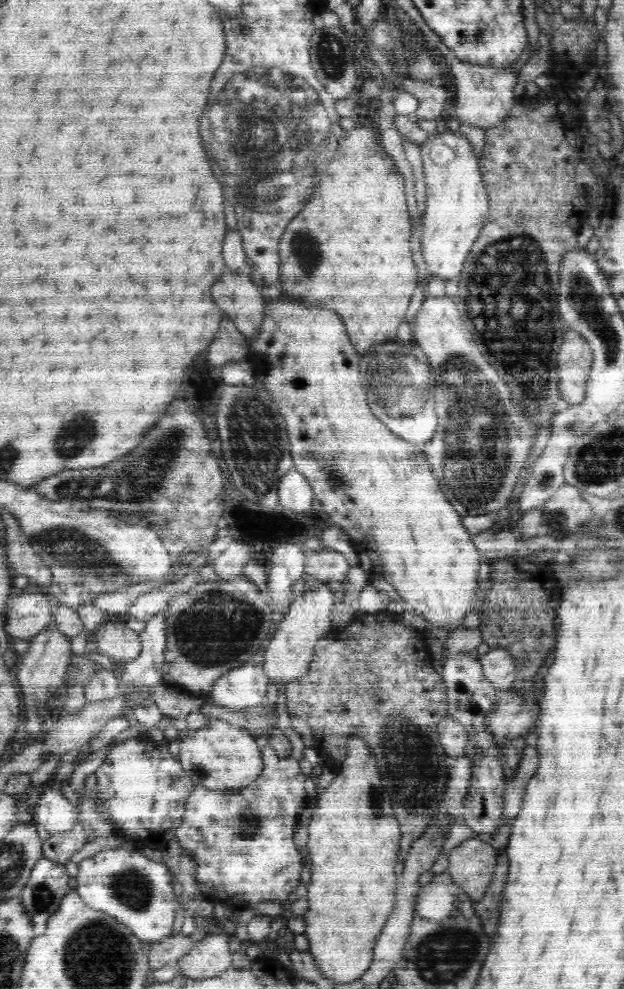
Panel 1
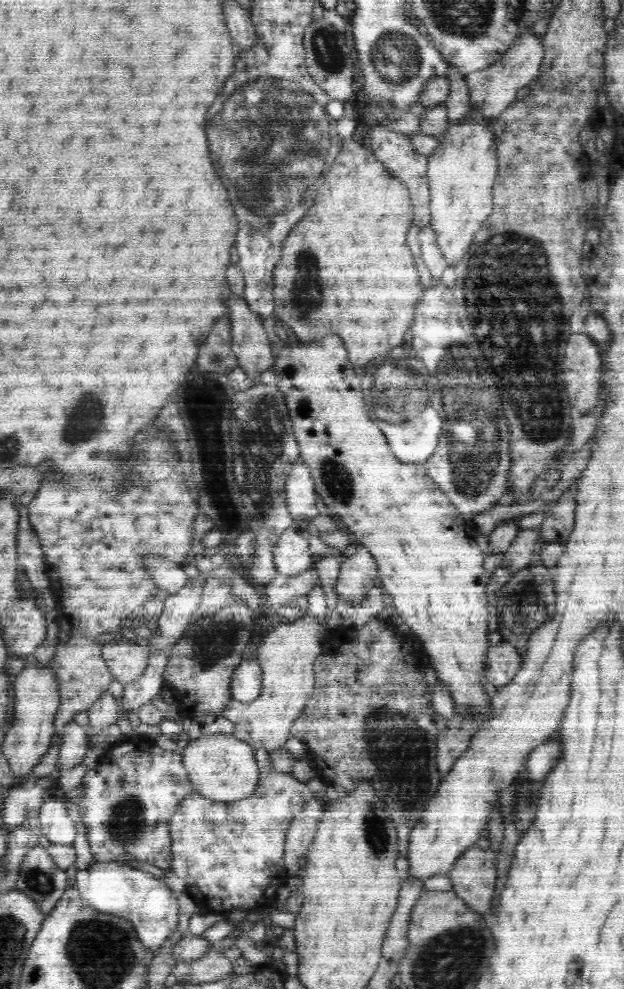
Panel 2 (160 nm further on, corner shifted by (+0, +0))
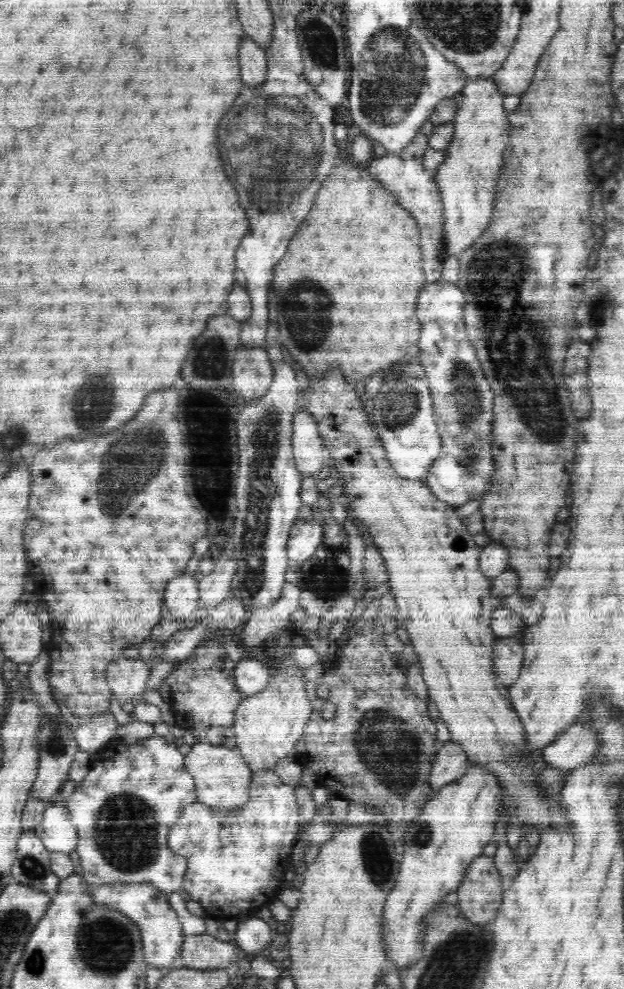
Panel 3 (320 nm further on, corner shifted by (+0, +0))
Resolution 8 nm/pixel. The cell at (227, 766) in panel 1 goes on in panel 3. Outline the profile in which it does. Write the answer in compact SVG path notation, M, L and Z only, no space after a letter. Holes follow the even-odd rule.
M202 739L185 756L185 769L193 776L197 801L222 813L235 812L250 800L253 772L236 747L211 744Z

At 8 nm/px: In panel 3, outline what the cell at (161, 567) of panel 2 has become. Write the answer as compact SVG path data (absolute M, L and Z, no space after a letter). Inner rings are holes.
M181 574L169 580L165 588L165 604L174 618L188 623L196 620L200 608L200 591L198 581L192 574Z

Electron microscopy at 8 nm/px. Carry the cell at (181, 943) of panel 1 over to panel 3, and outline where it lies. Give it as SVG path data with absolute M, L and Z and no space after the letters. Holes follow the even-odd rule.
M208 934L186 935L179 964L196 969L226 969L242 956L241 951Z

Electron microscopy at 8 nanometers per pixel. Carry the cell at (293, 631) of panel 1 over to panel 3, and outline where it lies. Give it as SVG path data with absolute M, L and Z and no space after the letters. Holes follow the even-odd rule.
M282 636L278 638L276 646L282 654L282 668L276 670L274 676L270 676L268 686L258 694L246 697L236 706L234 716L234 734L236 746L242 753L246 763L250 765L253 774L258 769L271 769L289 755L294 755L294 748L297 740L300 740L304 732L305 724L312 714L312 707L309 703L310 697L304 694L304 682L302 672L296 665L296 661L288 658L288 652L292 646L288 644L290 638Z

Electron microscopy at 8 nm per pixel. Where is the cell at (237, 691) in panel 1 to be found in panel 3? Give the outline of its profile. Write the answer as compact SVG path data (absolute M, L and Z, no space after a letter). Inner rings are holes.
M260 655L244 657L236 664L234 680L243 696L251 697L268 686L271 671Z

